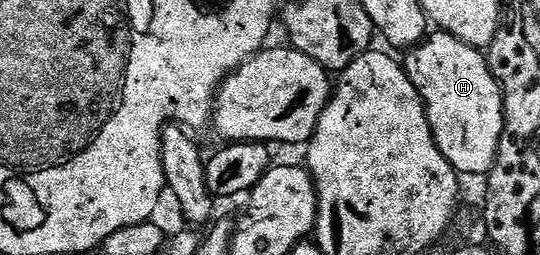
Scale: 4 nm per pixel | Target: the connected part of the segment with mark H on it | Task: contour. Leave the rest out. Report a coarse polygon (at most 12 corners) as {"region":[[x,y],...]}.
{"region":[[435,32],[406,58],[431,134],[490,174],[503,91],[486,57]]}

